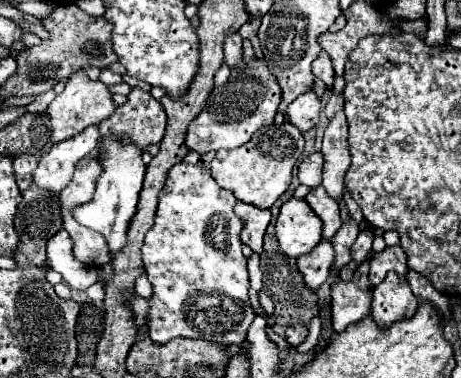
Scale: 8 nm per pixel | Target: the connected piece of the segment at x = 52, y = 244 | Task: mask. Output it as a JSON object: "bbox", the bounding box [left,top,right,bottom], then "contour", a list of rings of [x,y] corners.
{"bbox":[46,229,98,289],"contour":[[[60,229],[46,245],[48,267],[58,271],[62,279],[74,289],[88,289],[92,283],[98,281],[98,271],[94,267],[86,267],[84,263],[76,261],[72,255],[72,241],[66,229]]]}

